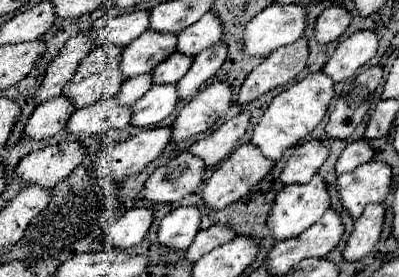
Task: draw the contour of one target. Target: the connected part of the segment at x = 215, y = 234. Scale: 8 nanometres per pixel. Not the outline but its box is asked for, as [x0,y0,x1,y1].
[186,225,236,261]

